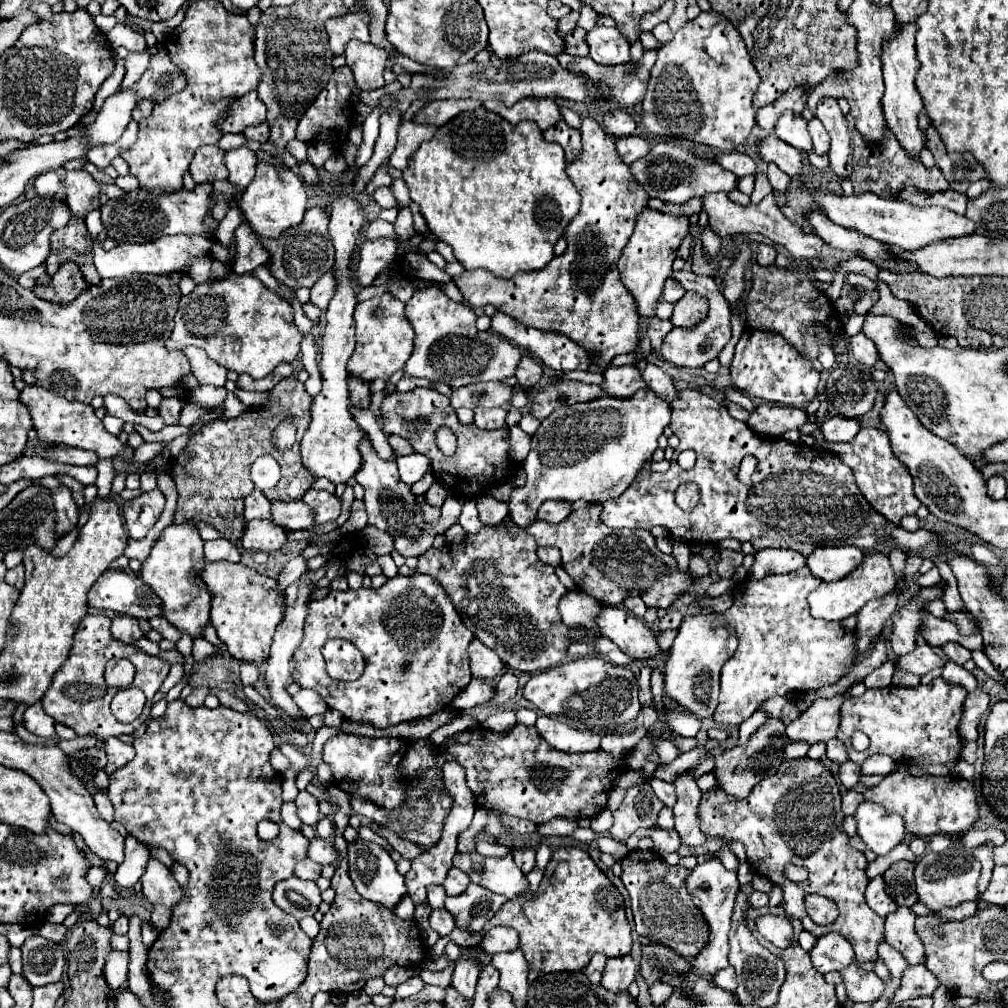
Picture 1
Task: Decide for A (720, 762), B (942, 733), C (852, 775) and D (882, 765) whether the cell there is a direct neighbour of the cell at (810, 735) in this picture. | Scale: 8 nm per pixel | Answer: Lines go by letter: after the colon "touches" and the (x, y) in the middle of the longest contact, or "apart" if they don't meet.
A: touches (786, 735)
B: touches (839, 717)
C: apart
D: apart

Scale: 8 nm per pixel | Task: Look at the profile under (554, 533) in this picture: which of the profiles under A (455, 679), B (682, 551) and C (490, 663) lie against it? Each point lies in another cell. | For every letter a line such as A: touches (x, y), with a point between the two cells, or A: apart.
A: apart
B: touches (677, 566)
C: apart

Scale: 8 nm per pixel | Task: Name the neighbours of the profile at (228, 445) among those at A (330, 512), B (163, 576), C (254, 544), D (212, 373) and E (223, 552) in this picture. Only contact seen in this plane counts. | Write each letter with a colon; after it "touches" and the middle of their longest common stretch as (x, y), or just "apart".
A: touches (305, 493)
B: touches (184, 522)
C: touches (244, 531)
D: apart
E: touches (228, 540)

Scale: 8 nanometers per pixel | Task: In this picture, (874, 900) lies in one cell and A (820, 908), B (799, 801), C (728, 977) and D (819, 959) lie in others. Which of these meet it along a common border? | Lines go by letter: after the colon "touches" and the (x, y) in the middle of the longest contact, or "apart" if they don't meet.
A: apart
B: touches (869, 905)
C: apart
D: apart

